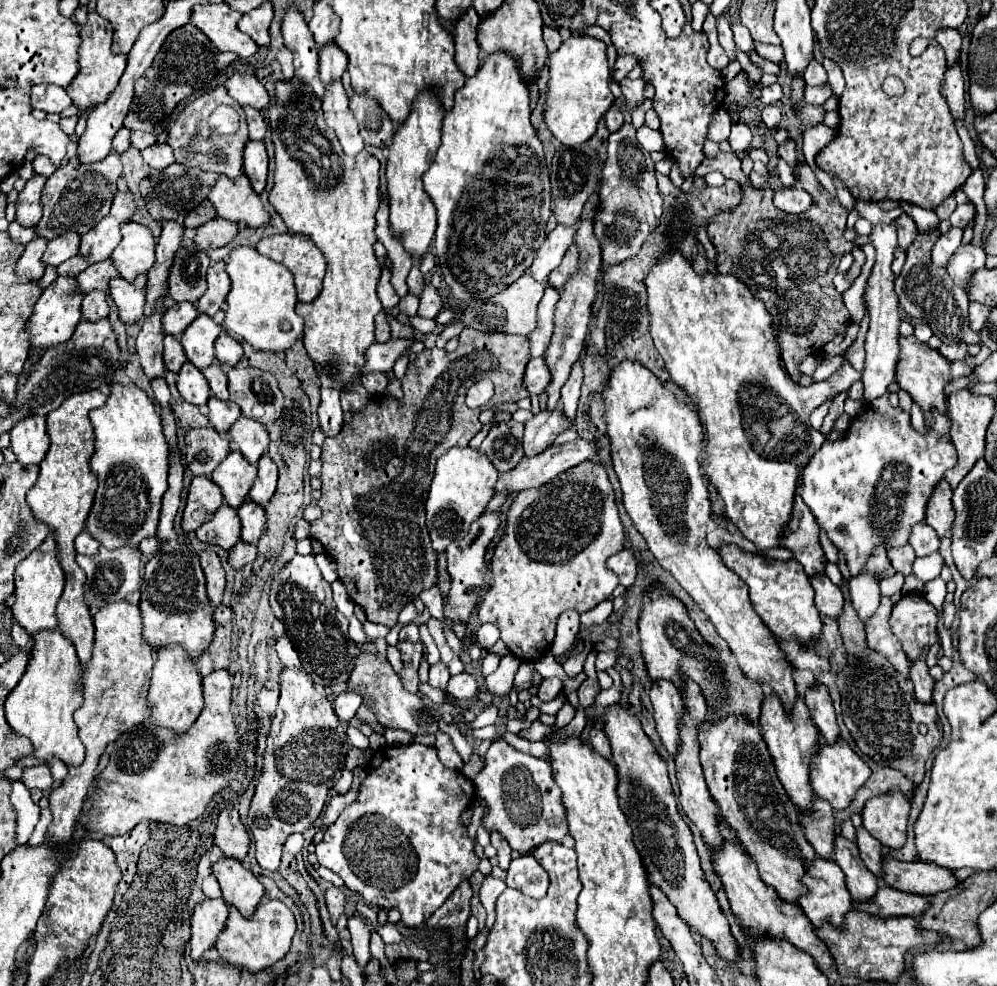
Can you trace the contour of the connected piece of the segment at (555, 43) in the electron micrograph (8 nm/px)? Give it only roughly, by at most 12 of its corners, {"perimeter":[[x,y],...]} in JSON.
{"perimeter":[[544,28],[548,52],[556,52],[562,38],[556,28]]}

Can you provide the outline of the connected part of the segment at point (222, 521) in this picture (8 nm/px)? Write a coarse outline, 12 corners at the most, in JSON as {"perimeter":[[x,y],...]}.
{"perimeter":[[226,504],[196,530],[196,538],[232,550],[242,522]]}

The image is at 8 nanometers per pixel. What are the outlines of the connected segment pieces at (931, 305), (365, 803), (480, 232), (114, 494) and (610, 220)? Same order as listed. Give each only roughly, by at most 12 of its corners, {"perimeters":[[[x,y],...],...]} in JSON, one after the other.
{"perimeters":[[[918,234],[896,278],[900,306],[942,342],[980,344],[968,298]],[[384,746],[318,862],[422,926],[480,858],[472,780]],[[516,62],[456,92],[424,174],[450,294],[534,262],[550,176]],[[136,384],[90,412],[98,490],[110,550],[156,536],[168,444]],[[626,122],[608,138],[594,236],[602,272],[638,254],[662,196]]]}

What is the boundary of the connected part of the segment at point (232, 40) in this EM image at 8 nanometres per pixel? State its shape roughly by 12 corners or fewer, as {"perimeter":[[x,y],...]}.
{"perimeter":[[198,4],[192,24],[220,52],[254,56],[260,46],[238,30],[242,14]]}

